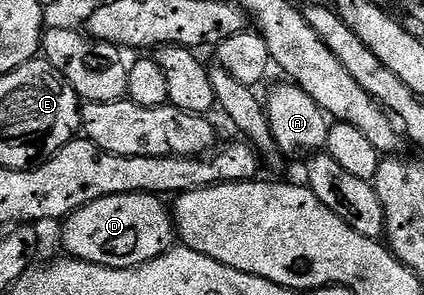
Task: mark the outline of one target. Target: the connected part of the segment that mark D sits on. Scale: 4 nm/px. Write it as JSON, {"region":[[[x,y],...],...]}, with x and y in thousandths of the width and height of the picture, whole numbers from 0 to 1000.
{"region":[[[349,651],[231,671],[149,749],[142,814],[163,871],[243,908],[325,908],[399,854],[417,810],[408,722],[384,675]]]}

